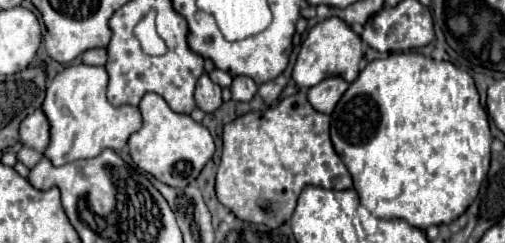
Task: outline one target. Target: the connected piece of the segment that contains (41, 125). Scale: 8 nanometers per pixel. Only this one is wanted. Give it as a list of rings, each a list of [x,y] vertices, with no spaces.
[[[37,110],[33,114],[29,114],[19,128],[21,140],[25,146],[37,150],[37,152],[45,152],[45,148],[51,142],[51,126],[47,116],[43,114],[43,110]]]

